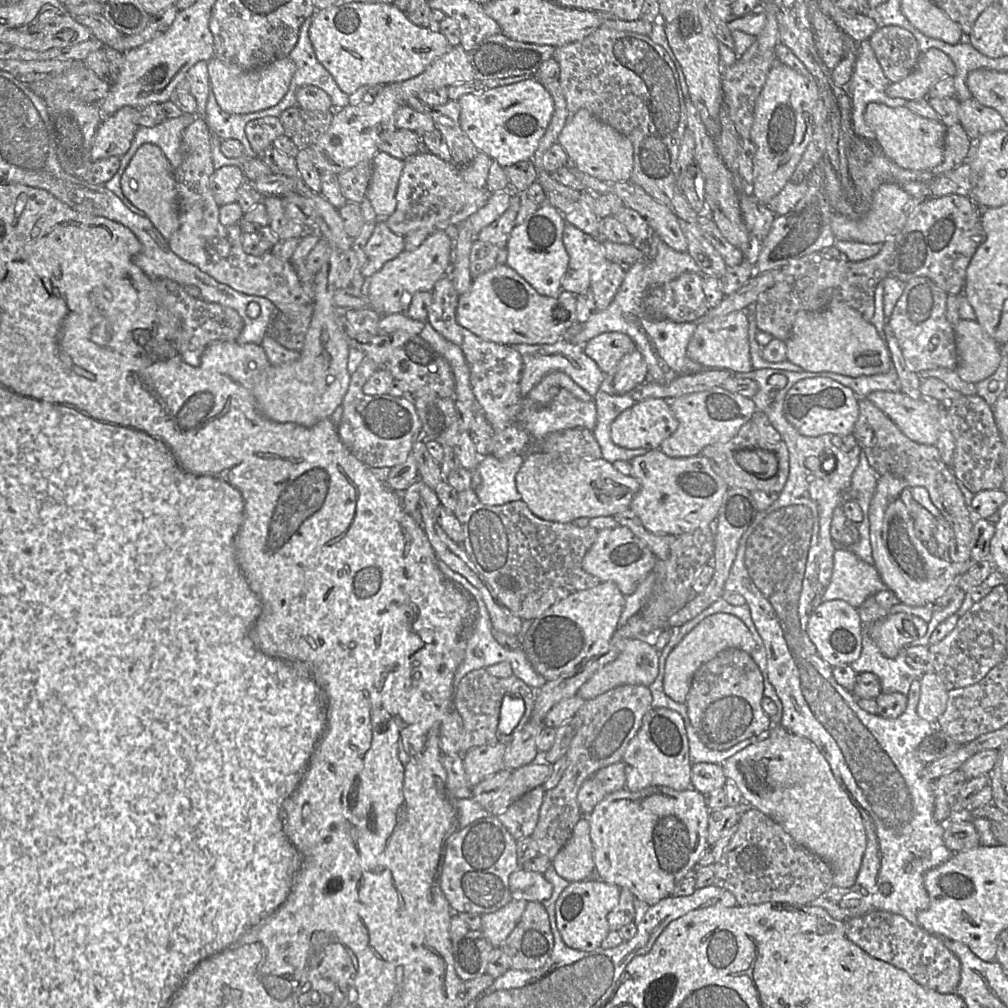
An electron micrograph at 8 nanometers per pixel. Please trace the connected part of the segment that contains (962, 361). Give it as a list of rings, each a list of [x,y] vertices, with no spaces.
[[[960,320],[954,326],[958,363],[955,371],[968,383],[991,376],[1002,359],[1001,346],[976,320]]]

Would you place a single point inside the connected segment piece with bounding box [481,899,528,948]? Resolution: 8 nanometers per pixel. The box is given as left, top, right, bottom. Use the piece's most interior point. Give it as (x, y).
(496, 927)

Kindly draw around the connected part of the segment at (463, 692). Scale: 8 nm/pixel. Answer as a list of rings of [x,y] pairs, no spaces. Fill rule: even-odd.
[[[485,668],[475,669],[466,674],[460,681],[454,693],[453,709],[458,711],[463,721],[463,740],[461,755],[466,751],[487,744],[497,742],[509,743],[514,734],[504,732],[504,723],[500,720],[501,705],[505,696],[522,699],[525,704],[525,712],[513,732],[518,732],[531,719],[535,704],[536,690],[527,686],[514,675],[507,678],[498,678],[489,674]],[[500,721],[500,725],[499,725]]]

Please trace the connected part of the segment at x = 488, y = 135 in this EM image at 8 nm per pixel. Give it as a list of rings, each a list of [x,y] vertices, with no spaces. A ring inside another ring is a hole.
[[[534,78],[481,93],[466,94],[457,101],[463,132],[479,152],[488,155],[503,168],[531,159],[550,124],[554,110],[550,93]]]

